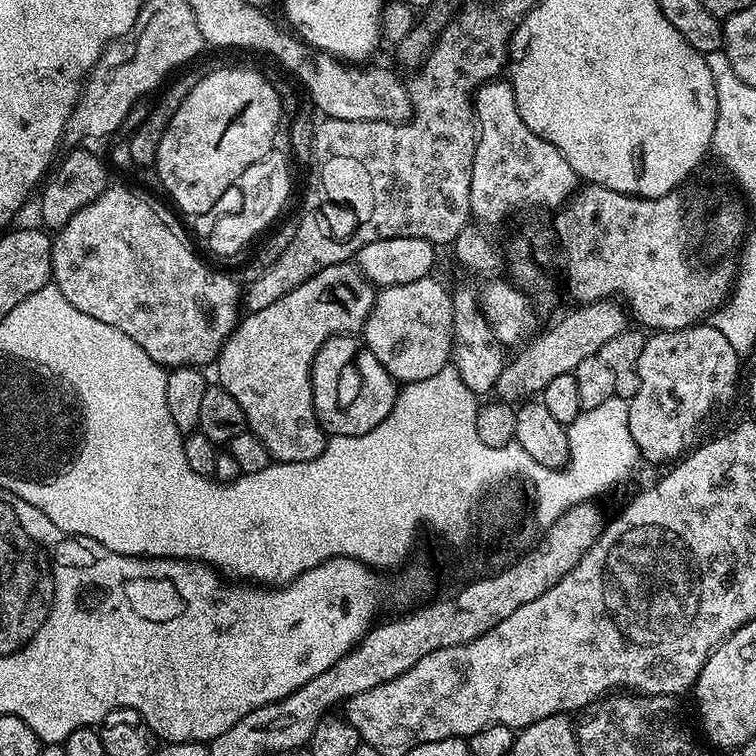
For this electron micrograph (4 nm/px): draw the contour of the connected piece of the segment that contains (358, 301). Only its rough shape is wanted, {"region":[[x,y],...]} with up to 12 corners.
{"region":[[326,266],[248,312],[214,361],[282,464],[326,443],[316,351],[356,334],[377,289]]}

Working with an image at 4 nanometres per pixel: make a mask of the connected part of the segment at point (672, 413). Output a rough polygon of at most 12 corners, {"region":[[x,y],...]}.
{"region":[[708,322],[657,331],[638,358],[630,438],[675,461],[736,386]]}

